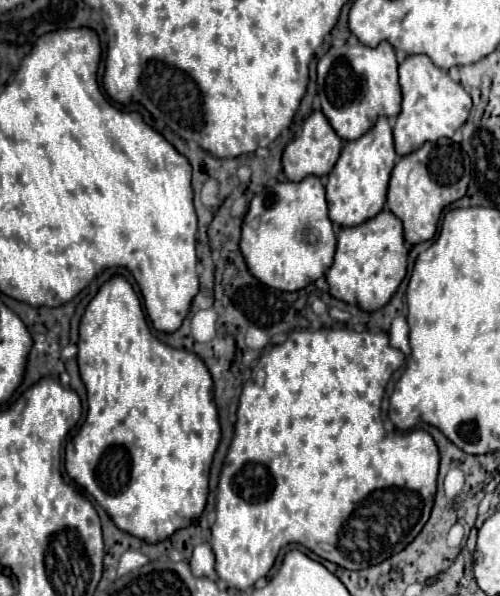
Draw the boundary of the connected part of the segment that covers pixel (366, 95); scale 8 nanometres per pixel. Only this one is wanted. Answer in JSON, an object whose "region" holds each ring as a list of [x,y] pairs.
{"region":[[[383,41],[377,47],[367,45],[343,45],[329,49],[317,65],[317,93],[321,99],[321,111],[327,115],[331,127],[341,139],[359,139],[363,131],[371,129],[371,123],[379,115],[399,115],[399,77],[397,59],[393,47]]]}

